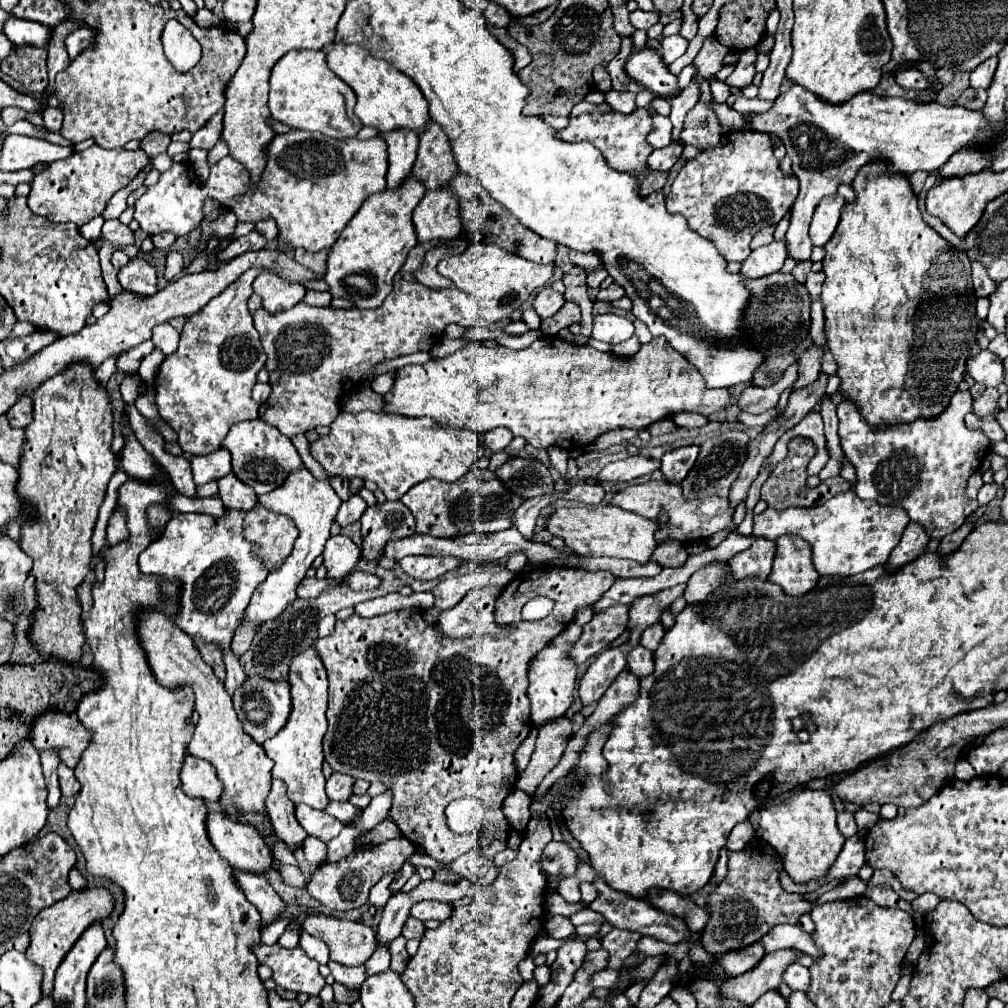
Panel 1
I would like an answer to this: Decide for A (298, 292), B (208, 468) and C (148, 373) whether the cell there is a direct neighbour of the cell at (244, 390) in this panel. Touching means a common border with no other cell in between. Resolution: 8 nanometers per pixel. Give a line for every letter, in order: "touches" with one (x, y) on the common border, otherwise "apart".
A: touches (257, 276)
B: touches (207, 453)
C: touches (158, 370)

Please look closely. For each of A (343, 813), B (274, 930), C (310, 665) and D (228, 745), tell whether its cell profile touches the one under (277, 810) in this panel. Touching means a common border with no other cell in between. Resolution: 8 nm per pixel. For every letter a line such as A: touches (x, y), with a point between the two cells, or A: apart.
A: apart
B: apart
C: touches (285, 788)
D: touches (267, 797)

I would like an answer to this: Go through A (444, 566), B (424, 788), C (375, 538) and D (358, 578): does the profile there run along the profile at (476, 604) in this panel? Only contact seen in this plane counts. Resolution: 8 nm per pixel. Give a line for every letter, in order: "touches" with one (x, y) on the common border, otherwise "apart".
A: apart
B: touches (468, 636)
C: apart
D: apart

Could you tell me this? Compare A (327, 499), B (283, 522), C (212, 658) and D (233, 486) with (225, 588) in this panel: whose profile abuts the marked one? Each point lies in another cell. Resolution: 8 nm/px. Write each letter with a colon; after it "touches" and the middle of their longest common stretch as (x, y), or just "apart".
A: touches (251, 597)
B: touches (252, 543)
C: touches (218, 647)
D: touches (235, 508)

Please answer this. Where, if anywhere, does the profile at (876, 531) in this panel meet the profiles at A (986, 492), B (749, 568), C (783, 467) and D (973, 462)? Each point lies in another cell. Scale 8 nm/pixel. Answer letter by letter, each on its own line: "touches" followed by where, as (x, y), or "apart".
A: apart
B: touches (765, 538)
C: touches (810, 506)
D: touches (883, 504)

